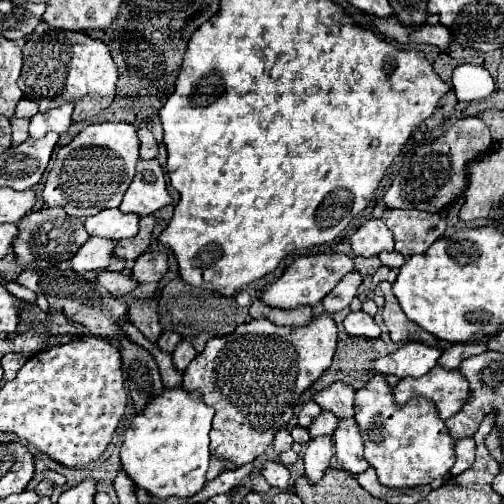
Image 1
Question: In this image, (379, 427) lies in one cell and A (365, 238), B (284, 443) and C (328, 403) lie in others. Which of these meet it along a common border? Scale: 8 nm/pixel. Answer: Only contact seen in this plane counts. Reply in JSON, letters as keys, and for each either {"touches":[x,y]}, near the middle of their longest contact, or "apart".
{"A":"apart","B":"apart","C":{"touches":[353,404]}}

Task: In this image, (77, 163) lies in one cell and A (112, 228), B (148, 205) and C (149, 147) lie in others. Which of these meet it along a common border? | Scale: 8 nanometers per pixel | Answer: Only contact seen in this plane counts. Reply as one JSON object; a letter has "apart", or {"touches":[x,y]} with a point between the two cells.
{"A":{"touches":[100,211]},"B":{"touches":[129,184]},"C":{"touches":[139,141]}}

